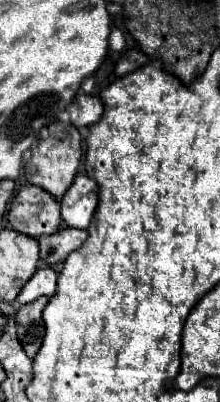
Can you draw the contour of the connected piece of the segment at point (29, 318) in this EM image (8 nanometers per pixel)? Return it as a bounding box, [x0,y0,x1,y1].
[17,297,47,359]

